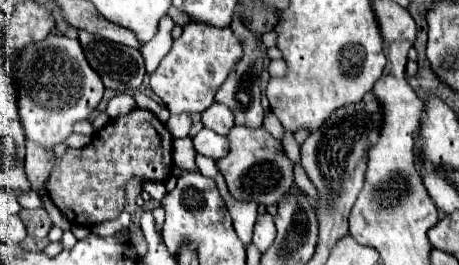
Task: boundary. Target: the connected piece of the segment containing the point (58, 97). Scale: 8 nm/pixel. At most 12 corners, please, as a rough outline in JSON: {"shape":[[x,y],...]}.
{"shape":[[77,38],[17,58],[27,140],[53,150],[87,120],[103,82]]}

